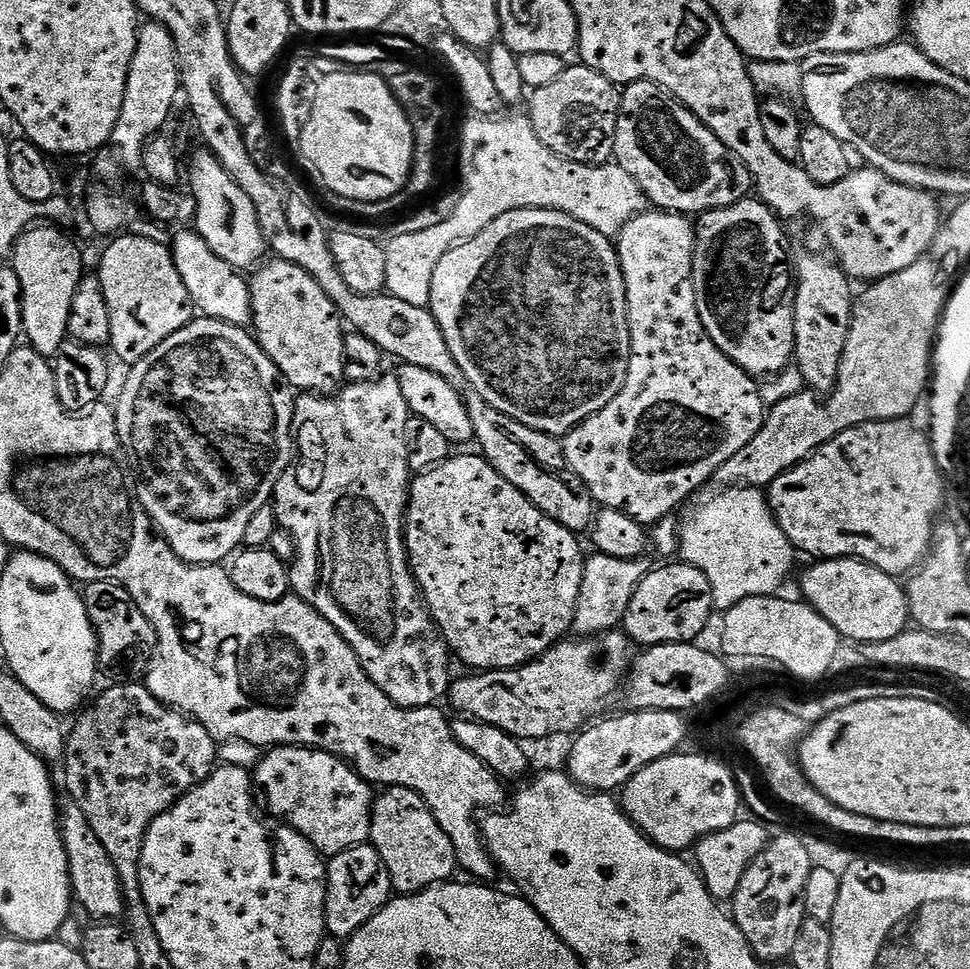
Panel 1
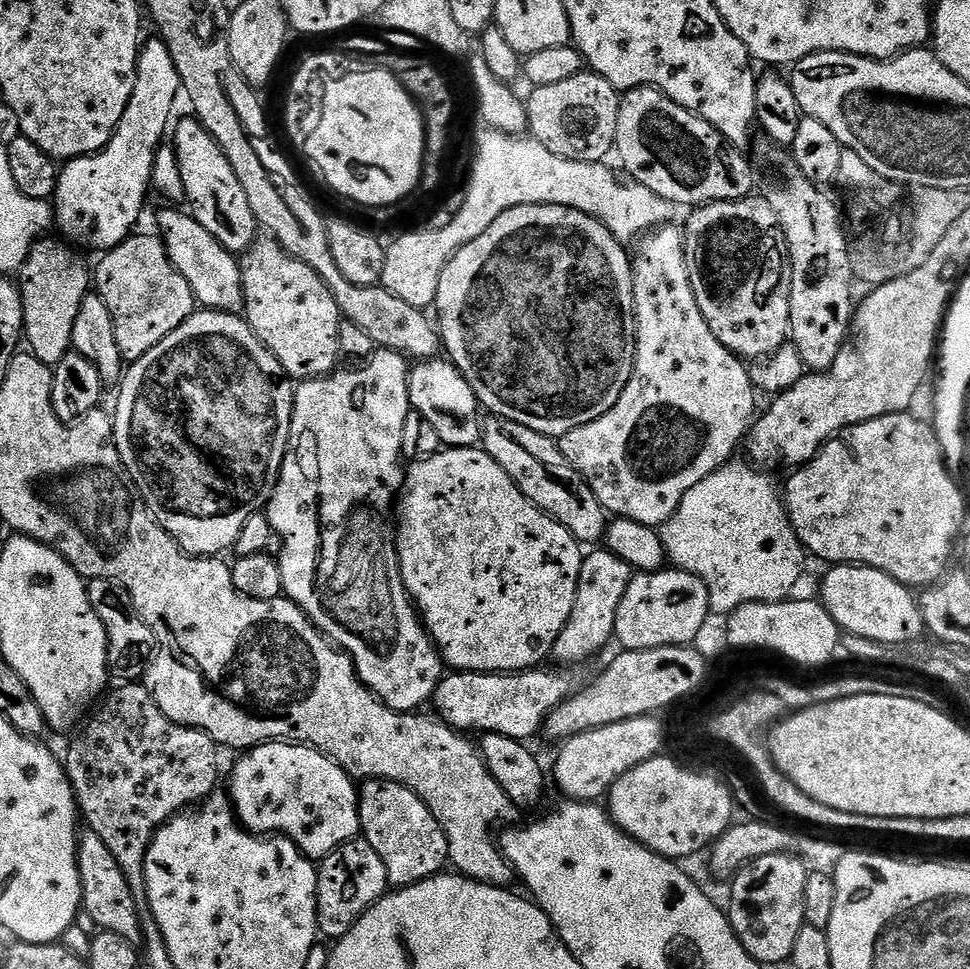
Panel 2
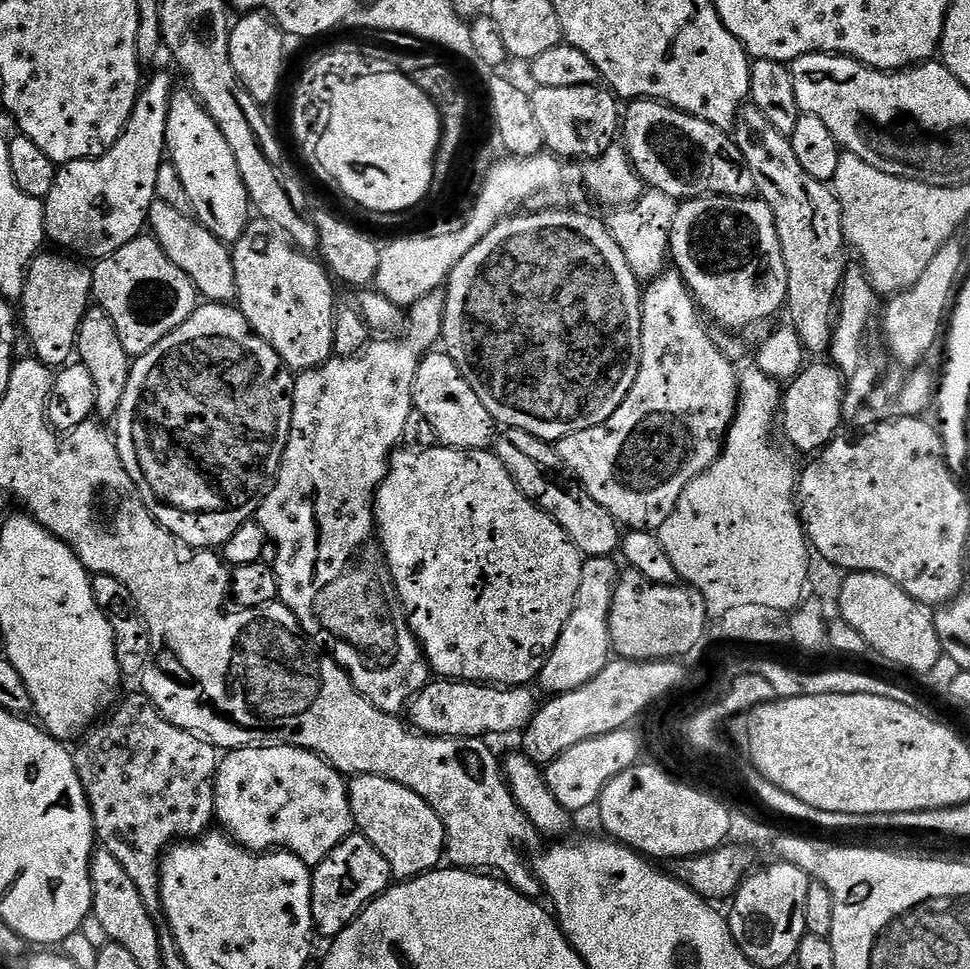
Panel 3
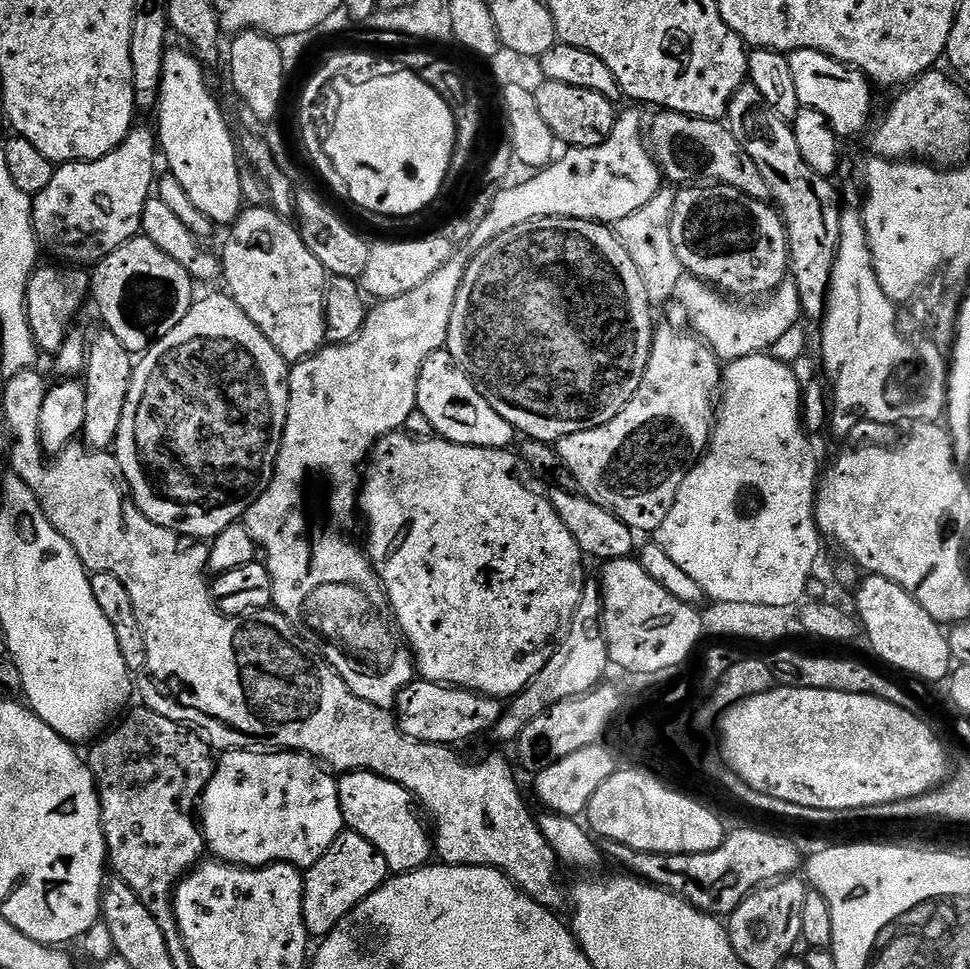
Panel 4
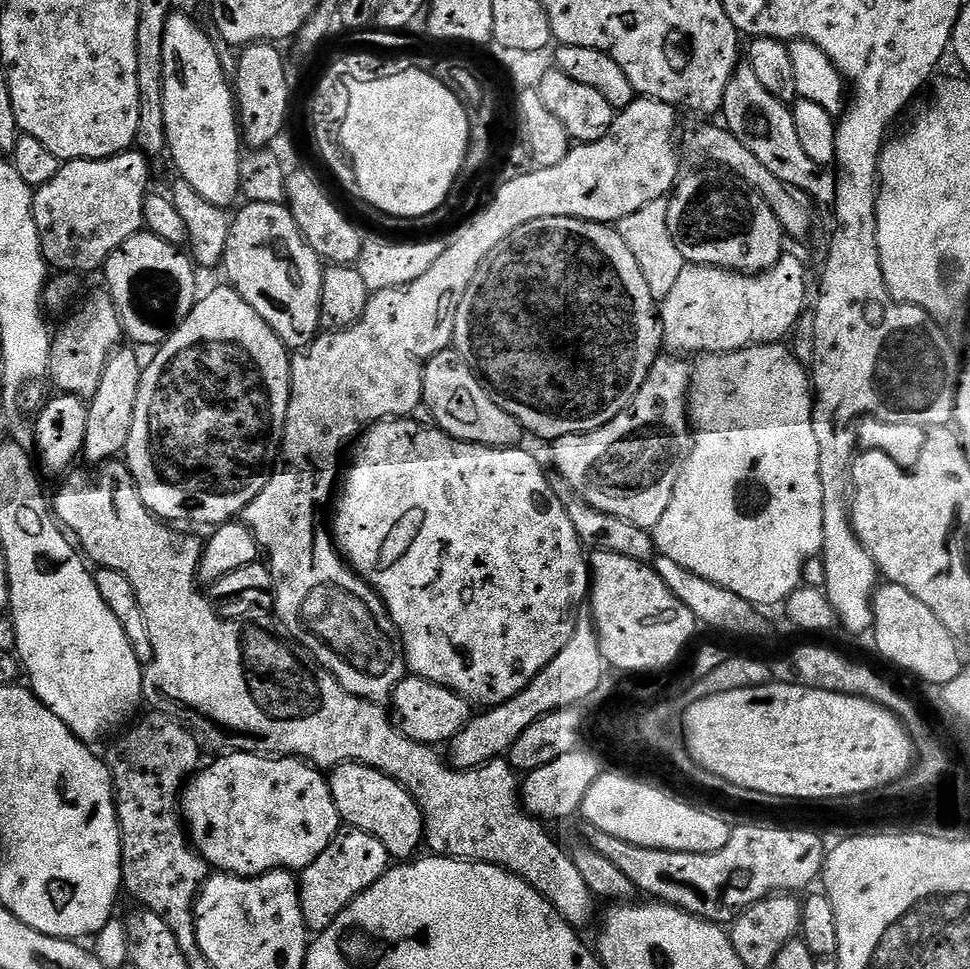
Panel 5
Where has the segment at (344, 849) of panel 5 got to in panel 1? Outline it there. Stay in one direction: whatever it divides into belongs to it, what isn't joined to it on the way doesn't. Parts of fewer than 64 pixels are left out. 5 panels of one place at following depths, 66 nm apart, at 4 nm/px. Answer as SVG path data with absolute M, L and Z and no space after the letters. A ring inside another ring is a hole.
M371 843L342 850L337 856L331 857L327 865L324 927L329 937L347 938L353 936L377 910L388 903L393 895L390 874Z

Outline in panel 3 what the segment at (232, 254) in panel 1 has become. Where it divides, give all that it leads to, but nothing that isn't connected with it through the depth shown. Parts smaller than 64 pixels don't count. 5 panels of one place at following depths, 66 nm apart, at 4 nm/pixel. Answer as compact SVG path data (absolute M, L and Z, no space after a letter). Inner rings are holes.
M177 91L173 95L168 111L166 156L178 170L178 178L182 178L186 194L190 194L196 220L210 234L231 246L238 238L242 238L250 223L248 191L240 177L238 162L234 162L234 154L230 154L226 138L222 138L222 130L218 130L214 118L206 114L206 110L191 91L183 91Z

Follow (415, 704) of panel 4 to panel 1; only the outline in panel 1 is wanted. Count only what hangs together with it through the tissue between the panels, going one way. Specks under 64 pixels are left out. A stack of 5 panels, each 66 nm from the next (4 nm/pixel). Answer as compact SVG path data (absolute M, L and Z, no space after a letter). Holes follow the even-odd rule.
M613 630L610 632L597 632L594 636L582 636L579 638L561 639L559 642L552 645L547 652L541 654L536 660L531 660L528 664L521 664L519 668L502 668L499 670L480 670L475 674L464 674L461 678L453 679L449 690L447 699L452 700L452 704L457 708L458 713L463 714L465 717L480 721L484 724L489 724L492 727L497 727L498 730L504 731L506 734L513 736L516 740L524 738L544 738L547 735L562 734L563 732L569 732L576 734L581 731L597 715L596 711L611 698L612 695L621 691L622 685L627 681L628 674L632 666L634 659L634 645L623 631Z

